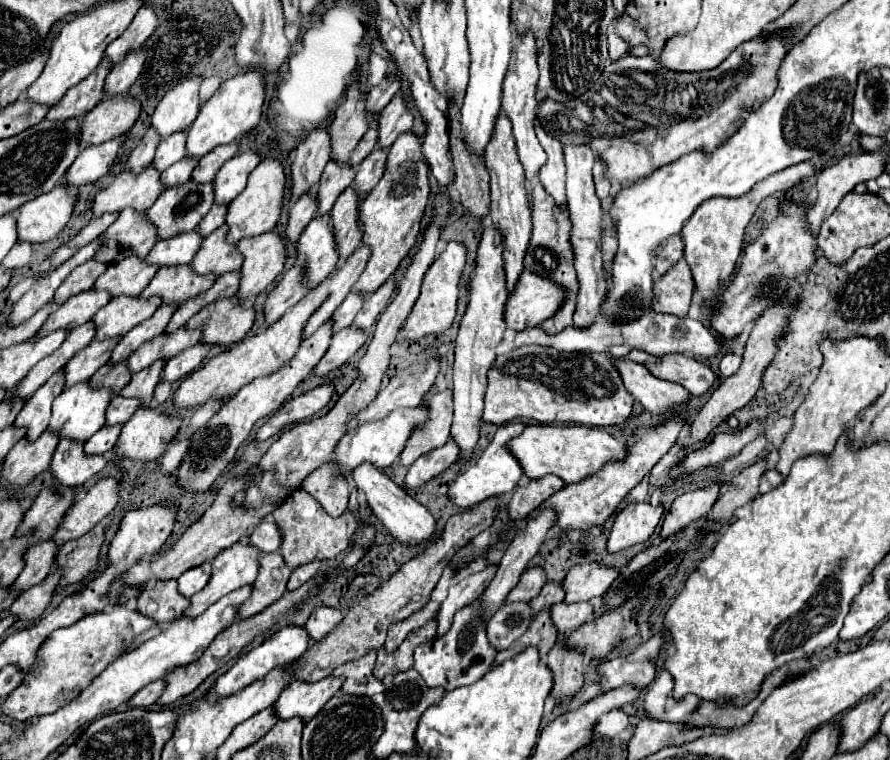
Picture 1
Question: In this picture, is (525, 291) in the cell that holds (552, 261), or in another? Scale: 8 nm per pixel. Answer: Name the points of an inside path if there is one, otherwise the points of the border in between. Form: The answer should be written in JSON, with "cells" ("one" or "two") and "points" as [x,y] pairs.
{"cells":"two","points":[[524,269],[530,269],[541,277],[562,285],[565,289]]}

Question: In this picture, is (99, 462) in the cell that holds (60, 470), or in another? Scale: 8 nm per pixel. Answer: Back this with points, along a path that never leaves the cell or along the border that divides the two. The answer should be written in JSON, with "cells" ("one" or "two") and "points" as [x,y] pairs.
{"cells":"one","points":[[85,463]]}

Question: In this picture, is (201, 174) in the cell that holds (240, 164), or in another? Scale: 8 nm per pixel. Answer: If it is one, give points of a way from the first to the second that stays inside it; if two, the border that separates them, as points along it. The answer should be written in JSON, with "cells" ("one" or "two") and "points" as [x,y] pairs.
{"cells":"two","points":[[214,180],[219,169],[238,153]]}

